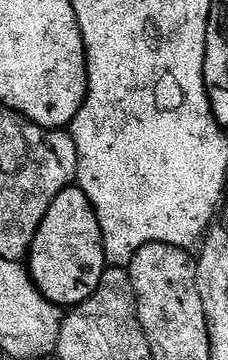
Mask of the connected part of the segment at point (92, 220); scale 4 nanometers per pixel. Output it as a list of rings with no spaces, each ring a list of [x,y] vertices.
[[[68,186],[51,204],[29,250],[27,269],[39,292],[62,308],[77,306],[99,288],[107,269],[103,232],[91,200],[87,200],[80,186]]]

